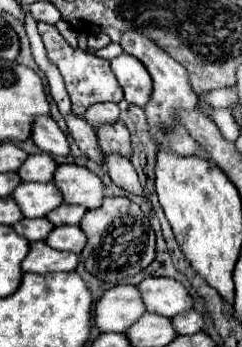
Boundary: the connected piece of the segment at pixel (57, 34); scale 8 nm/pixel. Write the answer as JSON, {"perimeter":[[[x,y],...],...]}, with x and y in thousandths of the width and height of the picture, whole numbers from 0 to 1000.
{"perimeter":[[[244,61],[236,78],[227,72],[202,72],[202,66],[161,66],[161,101],[178,107],[178,124],[186,124],[186,141],[194,141],[194,164],[202,176],[252,205],[260,228],[269,228],[269,251],[277,251],[277,268],[293,280],[293,303],[302,303],[302,326],[318,337],[343,337],[360,308],[384,303],[384,297],[434,297],[434,291],[467,291],[467,297],[492,297],[508,285],[508,268],[500,268],[500,251],[483,245],[483,228],[467,222],[467,205],[459,205],[459,182],[442,170],[417,170],[401,159],[368,159],[351,147],[326,147],[326,124],[318,124],[318,95],[310,84],[277,66],[277,61]]]}

